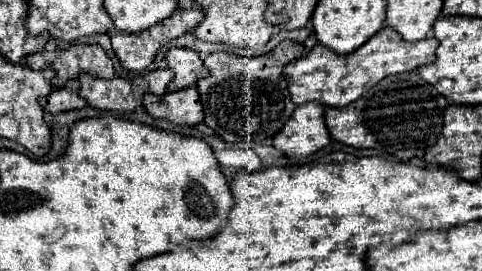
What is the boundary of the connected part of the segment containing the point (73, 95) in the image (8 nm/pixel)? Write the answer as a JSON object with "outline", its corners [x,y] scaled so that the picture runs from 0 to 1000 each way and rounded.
{"outline":[[[151,292],[143,299],[131,328],[110,336],[102,358],[89,358],[85,395],[106,417],[106,424],[122,424],[131,410],[151,410],[151,402],[172,402],[180,380],[164,358],[164,299]]]}

